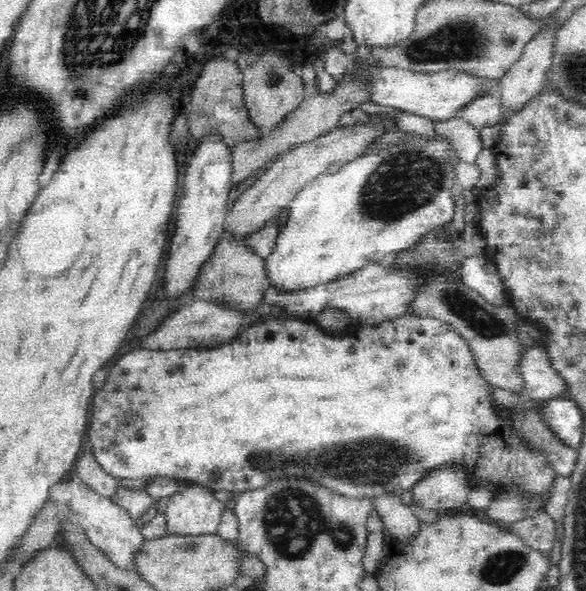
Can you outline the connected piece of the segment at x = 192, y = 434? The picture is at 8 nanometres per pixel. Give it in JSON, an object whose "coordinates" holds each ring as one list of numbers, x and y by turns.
{"coordinates":[[409,311,376,324,352,324,341,333,328,333,311,319,271,314,255,320,228,342,214,344,213,347,125,349,115,365,109,369,104,385,94,393,86,443,93,450,99,464,114,478,146,479,161,476,240,495,245,491,261,490,273,481,285,477,303,477,343,498,368,498,375,501,379,497,400,496,405,491,413,492,417,483,431,475,437,467,448,466,460,467,470,485,475,485,480,480,483,490,487,490,494,498,515,490,546,507,553,494,553,483,558,481,559,475,549,462,548,455,533,447,517,430,513,423,512,410,497,405,497,400,491,394,492,386,484,378,469,342,461,337,461,333,457,332,451,322,444,319,420,316]]}

